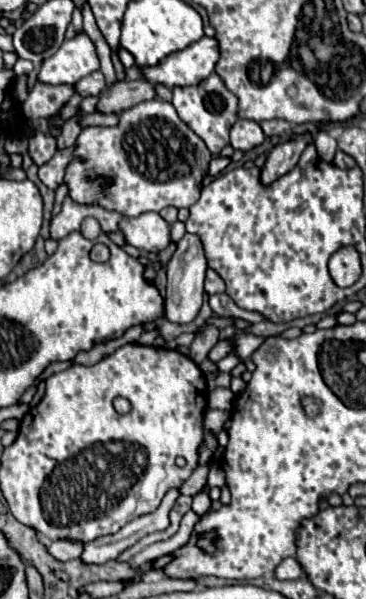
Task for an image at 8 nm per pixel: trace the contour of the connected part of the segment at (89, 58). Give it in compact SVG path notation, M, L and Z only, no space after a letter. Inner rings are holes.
M82 31L66 39L62 47L42 63L38 79L44 83L78 83L82 77L100 69L94 41Z

